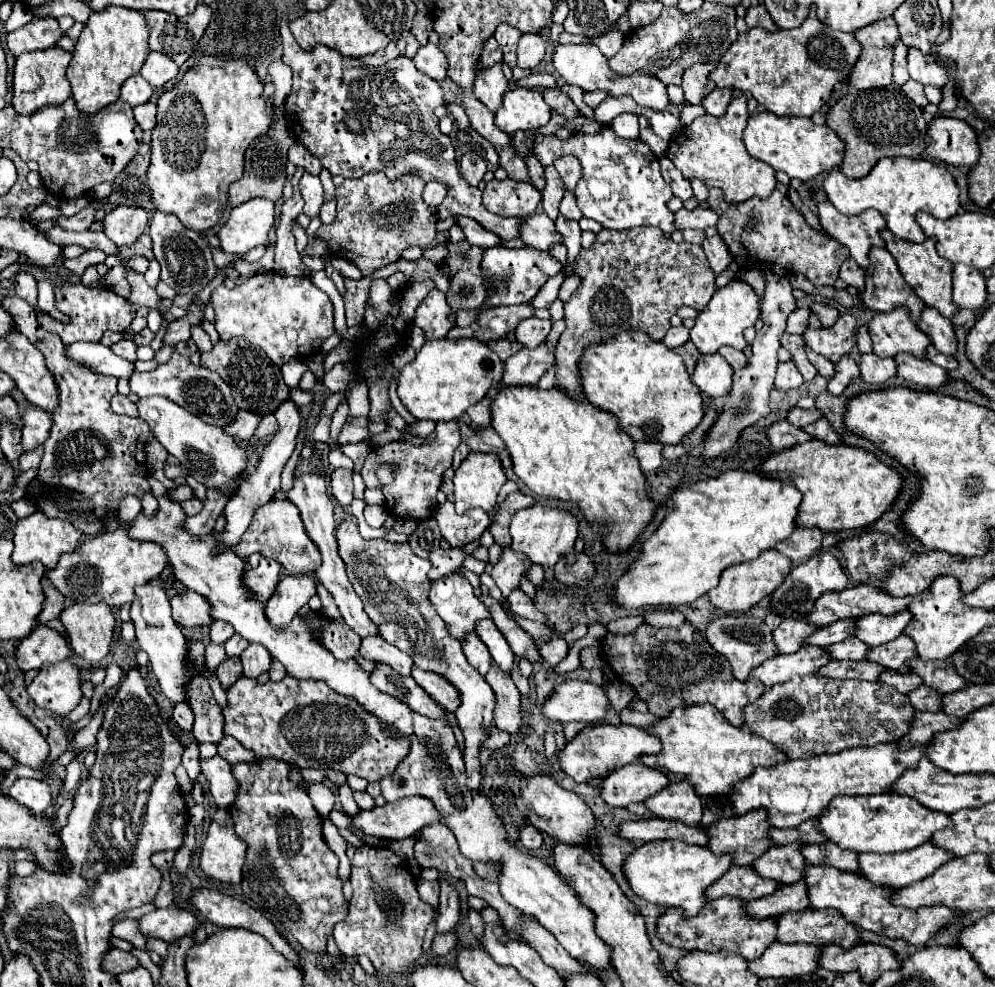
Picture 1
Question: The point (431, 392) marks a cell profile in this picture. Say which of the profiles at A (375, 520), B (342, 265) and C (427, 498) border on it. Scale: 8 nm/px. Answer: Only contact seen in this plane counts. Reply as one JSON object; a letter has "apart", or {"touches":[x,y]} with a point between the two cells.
{"A":"apart","B":"apart","C":{"touches":[446,420]}}

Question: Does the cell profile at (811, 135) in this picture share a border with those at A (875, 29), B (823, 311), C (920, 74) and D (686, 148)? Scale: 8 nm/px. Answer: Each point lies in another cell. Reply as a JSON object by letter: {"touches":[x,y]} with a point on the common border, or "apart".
{"A":"apart","B":"apart","C":"apart","D":{"touches":[748,152]}}

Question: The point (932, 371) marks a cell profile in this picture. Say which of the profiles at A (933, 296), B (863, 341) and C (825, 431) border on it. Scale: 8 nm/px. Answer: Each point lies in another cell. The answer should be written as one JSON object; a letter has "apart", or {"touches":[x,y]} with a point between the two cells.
{"A":"apart","B":"apart","C":"apart"}

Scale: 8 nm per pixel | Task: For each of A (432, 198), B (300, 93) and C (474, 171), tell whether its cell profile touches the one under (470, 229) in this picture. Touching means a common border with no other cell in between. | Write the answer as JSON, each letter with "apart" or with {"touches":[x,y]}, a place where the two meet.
{"A":"apart","B":{"touches":[481,225]},"C":"apart"}

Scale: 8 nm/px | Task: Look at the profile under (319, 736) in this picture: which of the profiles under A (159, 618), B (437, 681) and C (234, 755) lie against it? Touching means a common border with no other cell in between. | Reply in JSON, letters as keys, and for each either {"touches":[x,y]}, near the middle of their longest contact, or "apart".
{"A":{"touches":[227,700]},"B":"apart","C":{"touches":[244,746]}}

